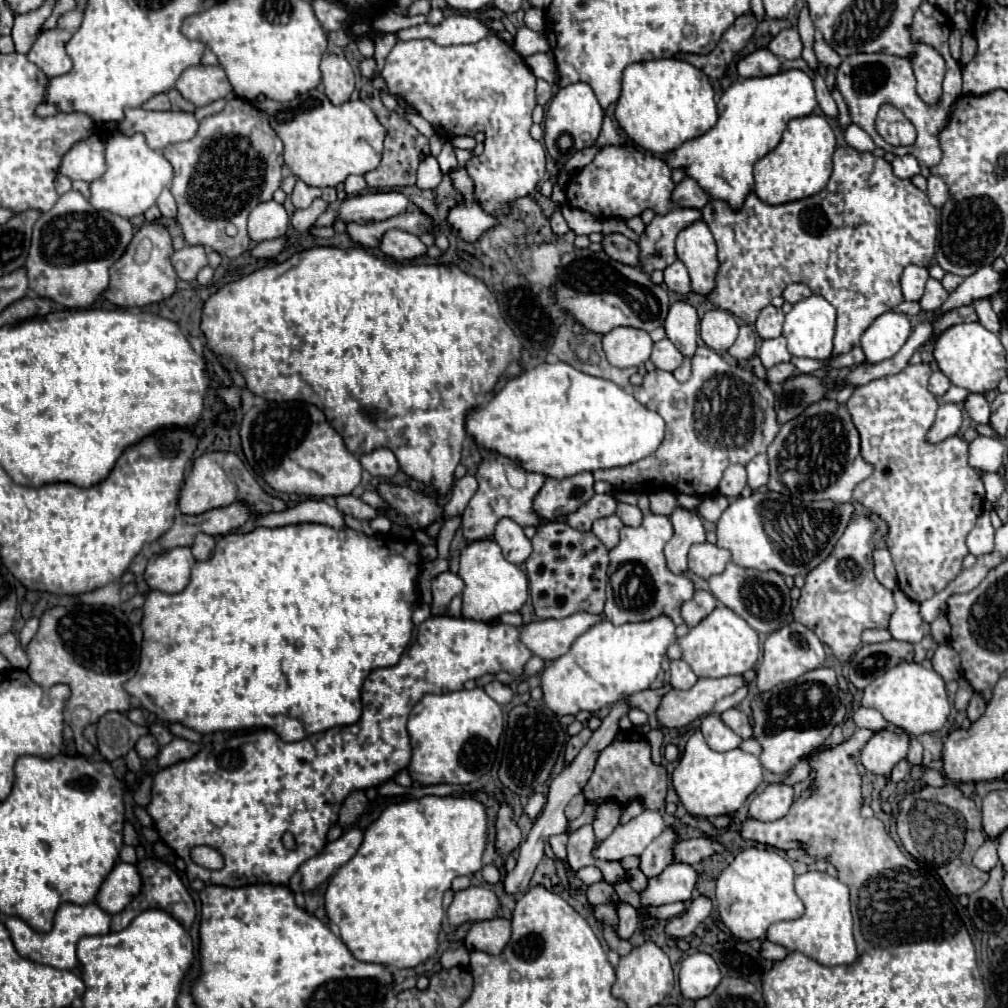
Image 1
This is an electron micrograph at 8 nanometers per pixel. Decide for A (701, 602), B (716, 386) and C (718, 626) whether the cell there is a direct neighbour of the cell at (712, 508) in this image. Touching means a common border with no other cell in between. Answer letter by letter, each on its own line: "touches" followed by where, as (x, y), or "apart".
A: apart
B: touches (709, 495)
C: apart

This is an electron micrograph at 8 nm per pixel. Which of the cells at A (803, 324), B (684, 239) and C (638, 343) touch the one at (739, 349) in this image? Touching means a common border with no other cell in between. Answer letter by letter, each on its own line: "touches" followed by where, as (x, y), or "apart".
A: apart
B: apart
C: apart

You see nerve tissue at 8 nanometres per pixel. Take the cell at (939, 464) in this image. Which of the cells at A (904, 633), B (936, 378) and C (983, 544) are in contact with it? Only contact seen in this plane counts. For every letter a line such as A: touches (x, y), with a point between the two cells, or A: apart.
A: touches (908, 596)
B: touches (927, 384)
C: touches (970, 530)

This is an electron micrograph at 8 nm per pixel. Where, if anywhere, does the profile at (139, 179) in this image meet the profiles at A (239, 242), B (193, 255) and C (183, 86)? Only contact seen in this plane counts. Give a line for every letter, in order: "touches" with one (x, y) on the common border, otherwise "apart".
A: touches (170, 165)
B: apart
C: apart

